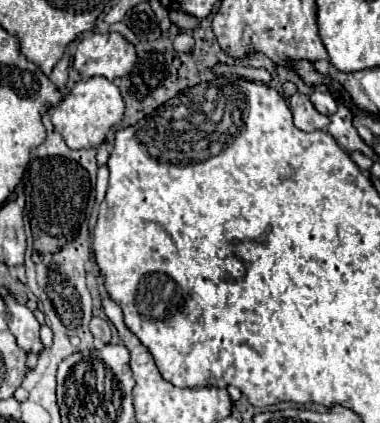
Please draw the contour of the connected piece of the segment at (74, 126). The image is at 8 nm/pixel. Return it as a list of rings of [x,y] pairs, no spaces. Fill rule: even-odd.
[[[94,76],[76,82],[74,88],[68,92],[68,96],[58,106],[54,106],[52,124],[62,134],[64,142],[70,148],[82,150],[82,148],[98,148],[104,142],[108,130],[122,122],[122,116],[124,116],[124,100],[122,94],[118,92],[118,86],[102,76]]]

